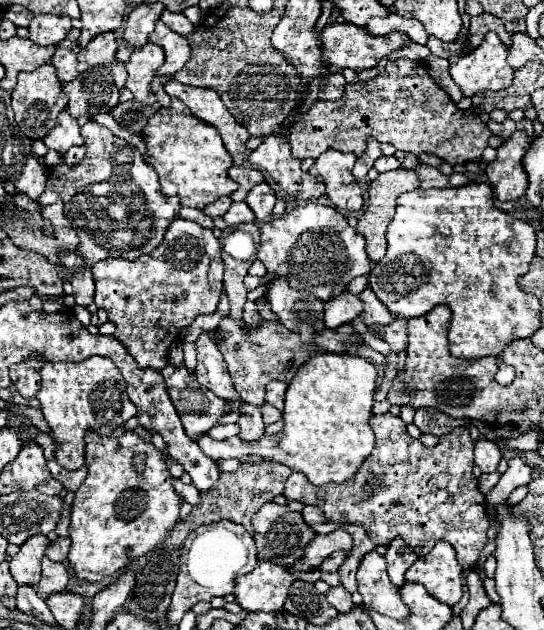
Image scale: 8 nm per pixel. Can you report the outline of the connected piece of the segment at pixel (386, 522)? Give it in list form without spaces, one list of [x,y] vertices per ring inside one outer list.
[[[391,413],[373,415],[371,427],[377,437],[375,449],[351,479],[315,487],[301,473],[291,473],[283,495],[289,501],[319,507],[331,521],[345,519],[365,527],[375,545],[387,547],[389,541],[401,537],[423,557],[437,541],[447,541],[455,549],[461,567],[475,567],[487,543],[489,521],[485,497],[473,475],[473,439],[469,429],[457,427],[445,433],[437,447],[429,449],[419,439],[411,439],[403,419]]]

